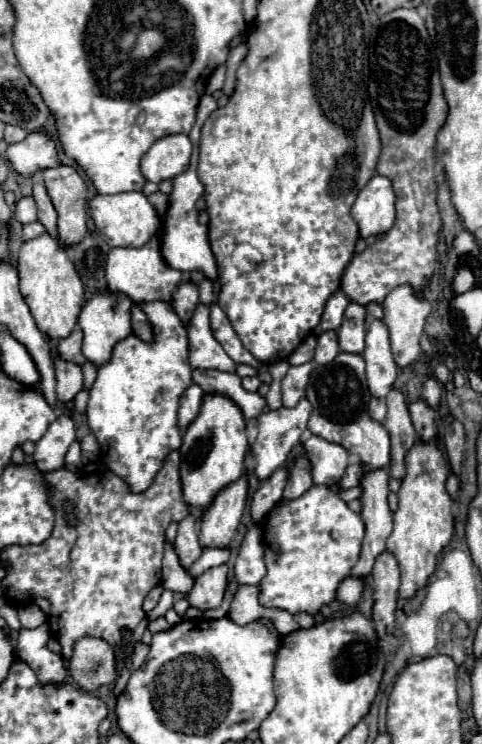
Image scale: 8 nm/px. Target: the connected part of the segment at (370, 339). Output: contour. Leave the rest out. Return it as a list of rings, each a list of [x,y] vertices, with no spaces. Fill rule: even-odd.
[[[373,319],[369,323],[363,359],[367,365],[365,373],[367,373],[367,383],[369,383],[371,395],[377,399],[385,399],[395,383],[397,365],[391,355],[389,331],[387,331],[385,323],[379,319]]]

